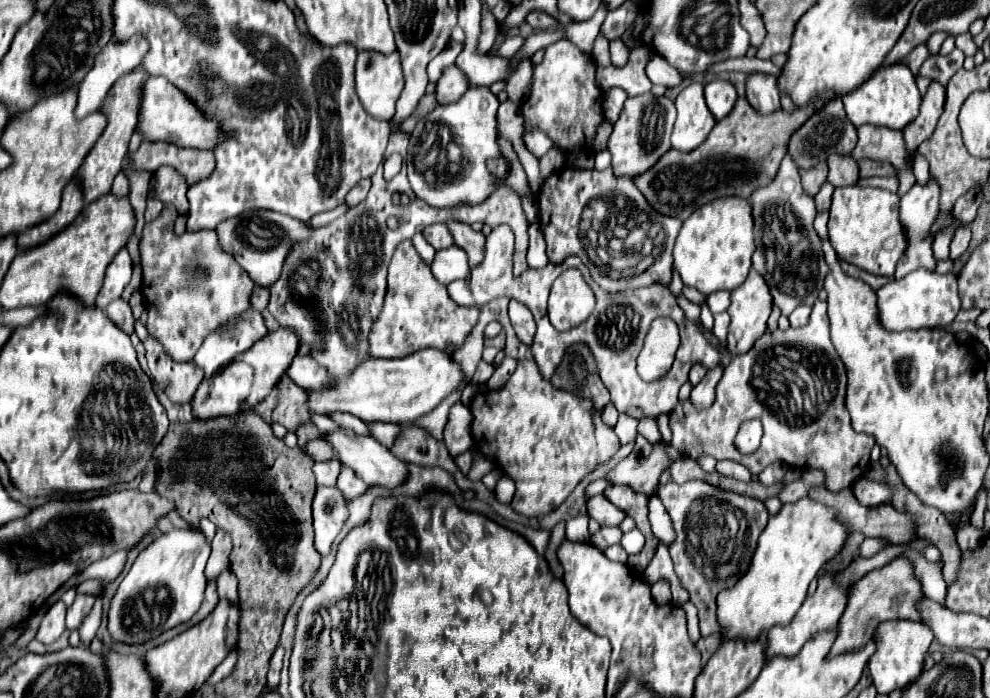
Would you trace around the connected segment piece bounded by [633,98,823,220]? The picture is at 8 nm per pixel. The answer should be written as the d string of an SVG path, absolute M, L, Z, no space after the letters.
M737 98L729 116L715 124L709 138L699 148L691 152L679 152L671 148L661 156L655 168L643 172L643 176L635 176L633 182L657 212L681 220L687 220L695 206L703 206L723 196L749 198L751 192L767 186L775 178L789 136L821 106L823 100L795 108L791 114L781 110L761 116L749 106L745 98Z

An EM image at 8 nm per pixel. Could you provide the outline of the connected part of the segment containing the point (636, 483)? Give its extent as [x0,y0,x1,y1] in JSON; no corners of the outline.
[607,434,671,494]

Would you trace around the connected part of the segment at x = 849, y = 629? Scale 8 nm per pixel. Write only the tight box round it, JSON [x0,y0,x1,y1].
[827,558,923,658]

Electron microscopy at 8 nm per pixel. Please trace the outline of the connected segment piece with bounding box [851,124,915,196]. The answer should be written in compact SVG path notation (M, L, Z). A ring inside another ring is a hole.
M865 124L863 128L857 128L857 134L859 140L851 156L855 156L855 160L873 158L873 160L891 162L899 170L901 188L897 190L897 194L903 196L907 190L911 190L911 186L915 184L915 176L907 166L909 152L905 150L901 132L887 132L887 128L871 128L869 124Z

